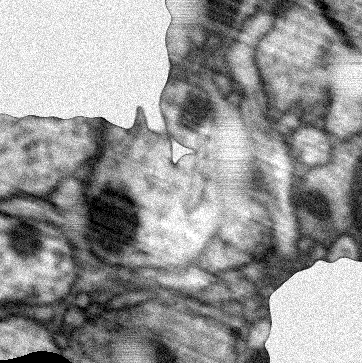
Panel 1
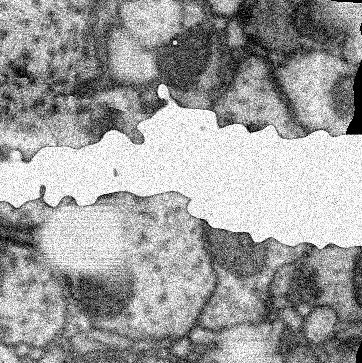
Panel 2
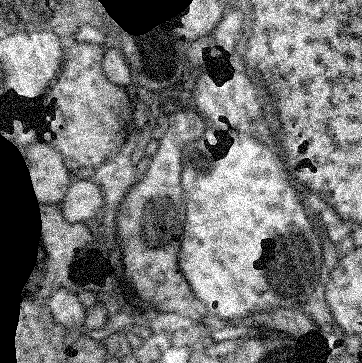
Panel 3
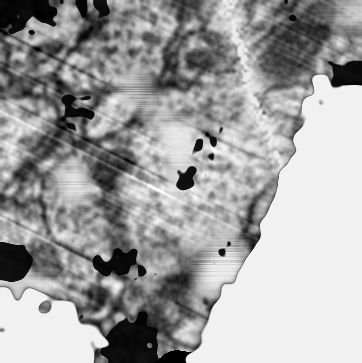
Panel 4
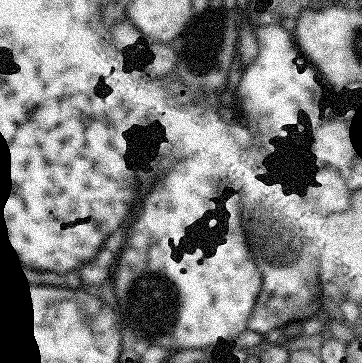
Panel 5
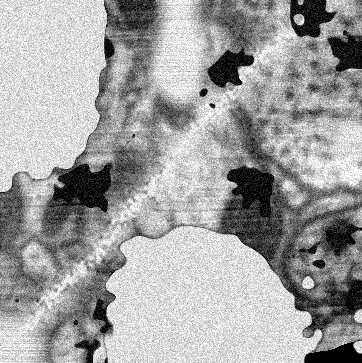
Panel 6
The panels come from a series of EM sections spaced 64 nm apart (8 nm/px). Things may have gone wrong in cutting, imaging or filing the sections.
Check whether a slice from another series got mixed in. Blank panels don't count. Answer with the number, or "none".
4

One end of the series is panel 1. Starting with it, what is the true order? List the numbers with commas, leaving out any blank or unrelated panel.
1, 6, 3, 5, 2

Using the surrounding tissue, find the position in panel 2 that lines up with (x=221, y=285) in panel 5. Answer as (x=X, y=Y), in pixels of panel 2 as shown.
(x=175, y=276)

